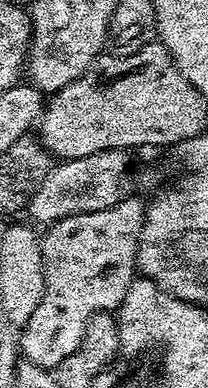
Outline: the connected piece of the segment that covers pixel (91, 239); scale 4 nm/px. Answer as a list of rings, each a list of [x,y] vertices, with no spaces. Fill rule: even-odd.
[[[129,196],[105,210],[93,214],[75,214],[47,227],[40,243],[44,265],[42,304],[38,304],[34,316],[30,316],[30,320],[18,334],[18,350],[27,361],[41,366],[44,370],[55,371],[56,366],[62,364],[66,356],[70,356],[70,352],[80,347],[82,336],[92,317],[96,314],[119,311],[130,284],[138,274],[136,248],[144,227],[145,209],[143,201],[140,203],[135,196]]]

